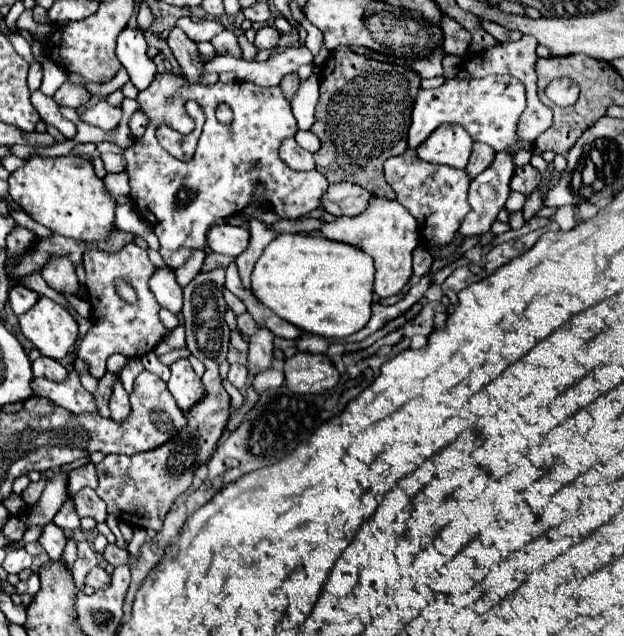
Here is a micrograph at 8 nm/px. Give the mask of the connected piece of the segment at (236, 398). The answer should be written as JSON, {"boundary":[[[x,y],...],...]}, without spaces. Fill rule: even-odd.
{"boundary":[[[223,379],[222,384],[224,389],[226,389],[226,393],[230,395],[230,409],[232,409],[232,411],[234,411],[234,409],[240,409],[240,407],[242,407],[242,401],[244,401],[242,393],[240,393],[236,387],[230,385],[228,379]]]}

